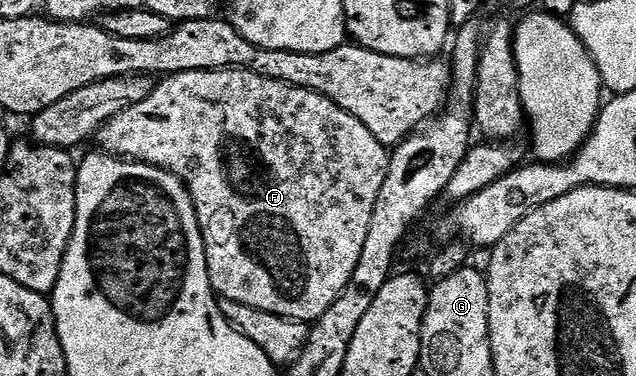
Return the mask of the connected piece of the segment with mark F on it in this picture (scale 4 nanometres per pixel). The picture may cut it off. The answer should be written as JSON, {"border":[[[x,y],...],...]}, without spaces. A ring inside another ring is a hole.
{"border":[[[207,69],[206,71],[186,71],[163,78],[155,86],[150,99],[142,99],[130,111],[114,115],[100,128],[99,148],[103,152],[129,161],[141,161],[143,165],[157,165],[159,169],[170,171],[188,189],[190,199],[196,208],[200,230],[206,247],[206,267],[210,271],[210,283],[225,301],[233,301],[258,311],[270,311],[274,315],[289,317],[295,321],[314,323],[342,295],[344,288],[352,281],[354,267],[362,259],[362,247],[366,244],[366,234],[370,232],[370,218],[374,215],[374,203],[378,203],[378,191],[386,183],[389,150],[354,115],[334,104],[329,97],[323,97],[313,89],[303,89],[282,83],[278,79],[266,79],[253,69]]]}

